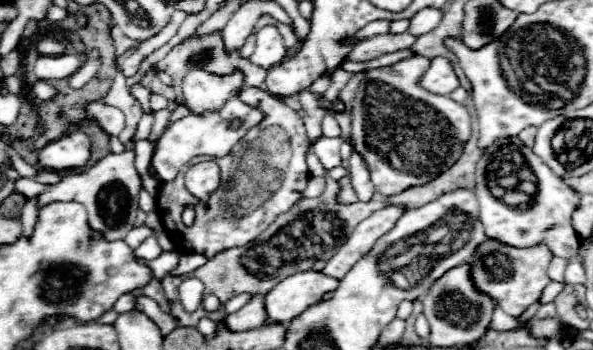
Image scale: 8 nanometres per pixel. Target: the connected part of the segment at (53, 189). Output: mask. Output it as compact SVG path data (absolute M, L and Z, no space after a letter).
M127 150L123 154L109 154L81 174L65 174L59 184L39 184L39 182L21 178L17 180L17 190L21 190L27 198L37 196L41 206L53 200L81 202L87 208L91 228L103 232L107 240L119 240L119 238L125 238L127 232L133 228L135 216L139 210L137 194L141 188L141 178L135 170L133 160L135 160L133 150Z

